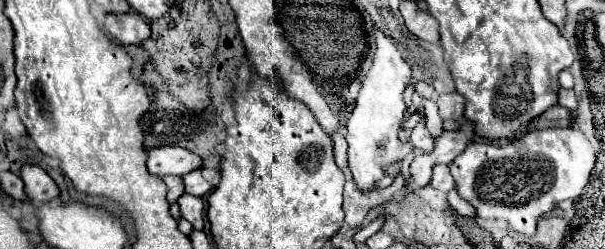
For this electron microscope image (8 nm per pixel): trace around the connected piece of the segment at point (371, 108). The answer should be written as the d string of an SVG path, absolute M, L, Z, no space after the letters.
M375 31L375 35L377 35L375 63L367 75L367 83L363 83L357 95L355 109L347 121L347 135L345 135L349 143L349 169L353 173L357 189L363 193L375 191L377 181L385 177L385 167L401 163L413 151L413 145L403 143L397 137L399 125L407 111L403 93L407 85L411 85L411 67L401 57L399 49L381 31Z

